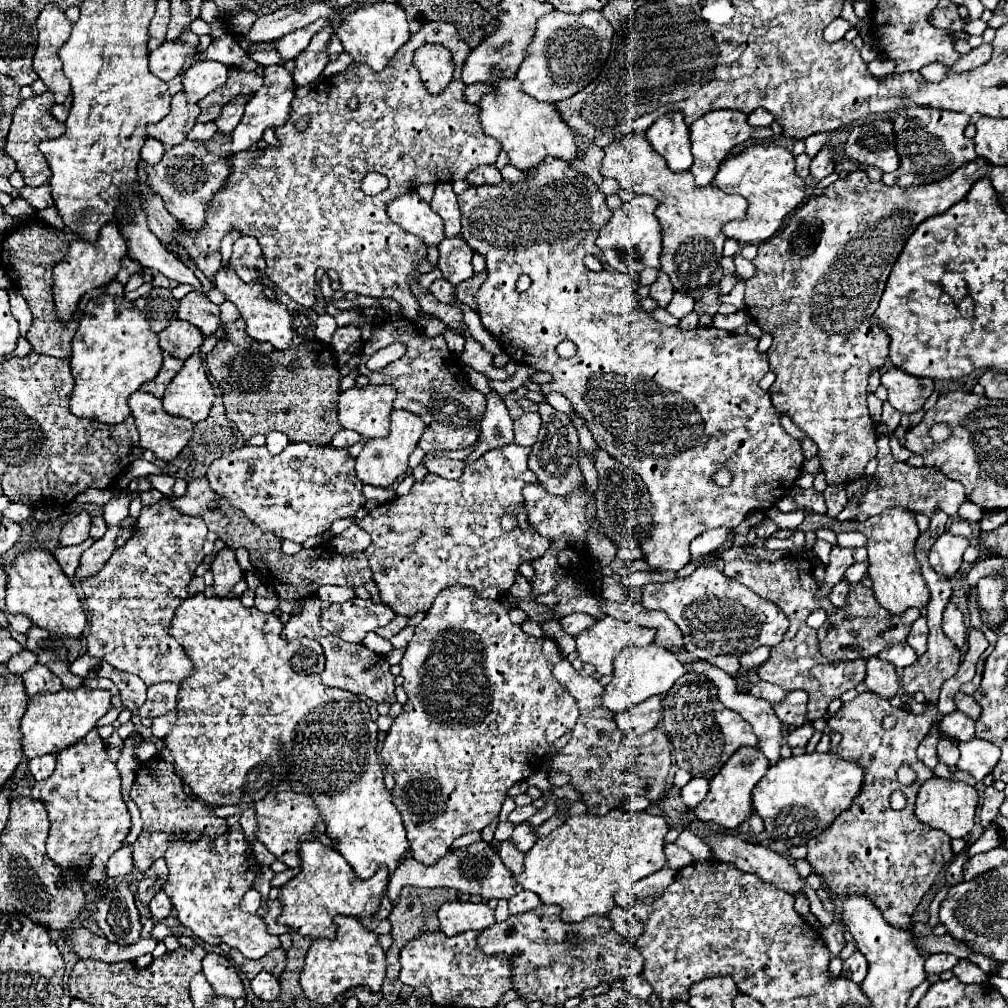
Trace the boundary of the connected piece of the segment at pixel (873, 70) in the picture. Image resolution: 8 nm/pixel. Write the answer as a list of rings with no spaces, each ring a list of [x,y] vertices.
[[[882,55],[877,56],[876,59],[868,64],[869,73],[879,78],[893,73],[894,69],[894,61],[886,59],[886,57],[882,57]]]

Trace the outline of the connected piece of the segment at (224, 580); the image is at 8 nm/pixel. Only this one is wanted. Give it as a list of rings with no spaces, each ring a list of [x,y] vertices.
[[[224,547],[214,563],[212,563],[212,573],[214,573],[214,591],[218,597],[226,597],[232,587],[244,577],[238,561],[236,561],[236,555],[234,555],[234,549],[230,547]]]

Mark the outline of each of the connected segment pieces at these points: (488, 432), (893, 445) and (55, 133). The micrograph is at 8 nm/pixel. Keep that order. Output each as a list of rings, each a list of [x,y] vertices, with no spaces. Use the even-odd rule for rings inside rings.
[[[496,391],[486,393],[486,413],[480,421],[480,445],[468,457],[468,463],[474,463],[478,457],[482,457],[490,449],[512,443],[512,439],[514,439],[512,419],[508,415],[508,409],[502,397]]]
[[[891,435],[888,438],[890,440],[889,445],[892,454],[896,460],[900,462],[906,462],[913,455],[912,452],[910,452],[908,449],[906,449],[899,443],[899,440],[895,435]]]
[[[44,91],[42,95],[36,95],[36,97],[30,97],[30,99],[24,99],[14,115],[12,115],[12,125],[10,125],[10,133],[6,137],[6,153],[16,161],[18,165],[18,171],[24,175],[24,181],[26,185],[30,187],[40,187],[44,183],[50,181],[50,167],[46,163],[46,157],[40,153],[38,145],[46,139],[56,139],[64,133],[64,123],[58,123],[52,113],[50,113],[50,107],[54,105],[54,97],[50,91]]]

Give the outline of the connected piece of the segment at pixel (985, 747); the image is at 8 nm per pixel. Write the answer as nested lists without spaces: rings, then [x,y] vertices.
[[[978,737],[958,743],[958,749],[960,749],[960,759],[956,767],[972,773],[976,781],[982,781],[988,773],[992,773],[992,767],[1000,759],[1000,749],[994,743]]]

